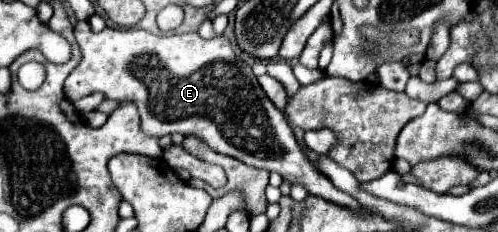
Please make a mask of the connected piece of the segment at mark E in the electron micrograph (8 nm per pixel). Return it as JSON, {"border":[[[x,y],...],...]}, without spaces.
{"border":[[[87,21],[75,23],[75,41],[81,49],[81,61],[65,79],[65,97],[75,103],[91,93],[103,93],[105,99],[115,101],[133,101],[139,107],[141,127],[147,135],[197,135],[205,141],[213,151],[221,155],[229,155],[233,159],[241,159],[247,165],[277,171],[283,181],[289,185],[301,185],[307,189],[309,195],[327,199],[339,207],[347,207],[351,211],[361,213],[363,207],[347,193],[333,187],[325,175],[321,175],[313,163],[305,157],[303,149],[293,137],[291,127],[285,121],[285,115],[275,109],[275,105],[265,97],[257,77],[253,75],[251,67],[241,63],[231,43],[225,37],[215,37],[211,41],[201,39],[197,33],[183,33],[173,37],[161,37],[145,29],[111,29],[105,27],[101,33],[93,33]]]}

